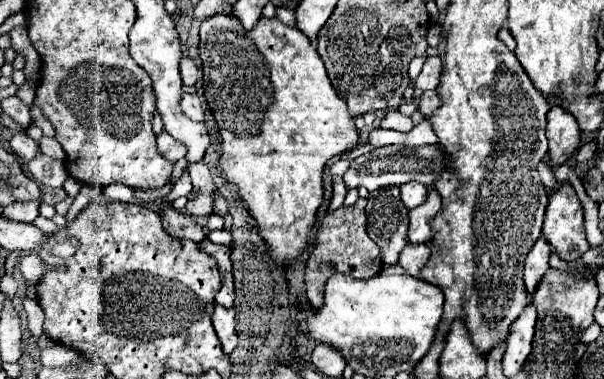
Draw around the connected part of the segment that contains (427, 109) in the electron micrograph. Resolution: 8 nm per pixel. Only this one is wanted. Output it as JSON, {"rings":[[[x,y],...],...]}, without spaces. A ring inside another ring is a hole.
{"rings":[[[434,90],[434,92],[424,92],[424,94],[422,94],[418,110],[422,112],[422,116],[428,118],[428,116],[438,108],[438,106],[440,106],[440,96],[438,96],[438,92]]]}

